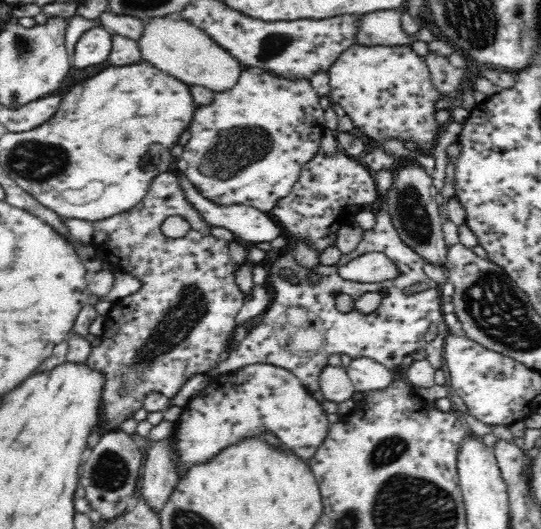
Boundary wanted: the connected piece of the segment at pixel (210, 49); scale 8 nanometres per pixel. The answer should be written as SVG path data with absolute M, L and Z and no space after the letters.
M175 16L156 17L145 22L145 31L138 44L146 61L157 69L185 81L188 85L208 87L217 94L235 87L243 70L242 65L217 45L205 31Z

